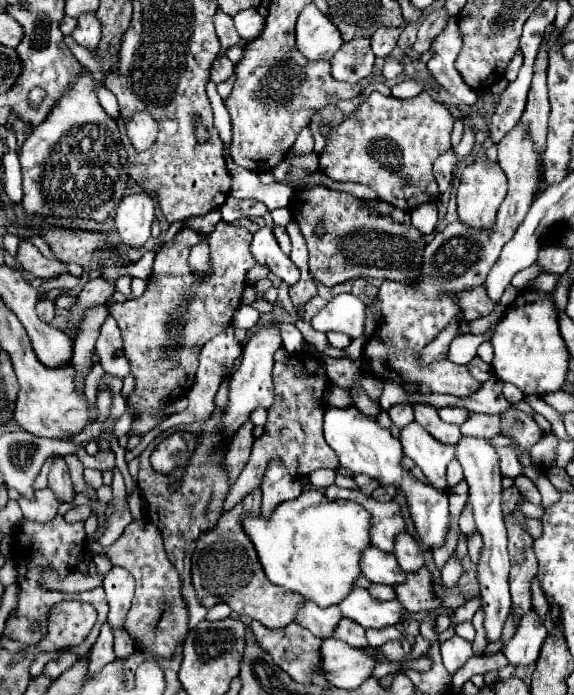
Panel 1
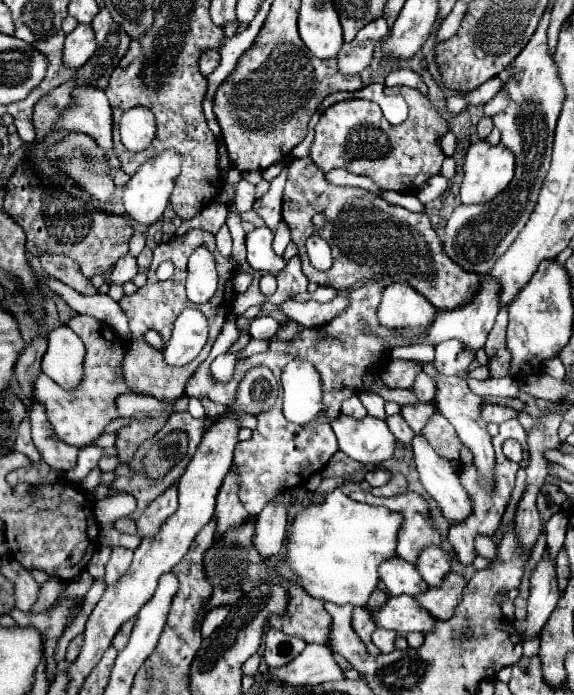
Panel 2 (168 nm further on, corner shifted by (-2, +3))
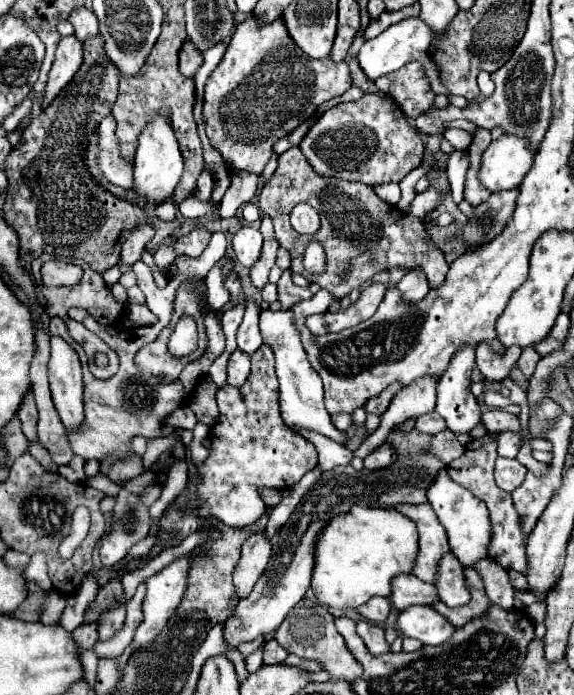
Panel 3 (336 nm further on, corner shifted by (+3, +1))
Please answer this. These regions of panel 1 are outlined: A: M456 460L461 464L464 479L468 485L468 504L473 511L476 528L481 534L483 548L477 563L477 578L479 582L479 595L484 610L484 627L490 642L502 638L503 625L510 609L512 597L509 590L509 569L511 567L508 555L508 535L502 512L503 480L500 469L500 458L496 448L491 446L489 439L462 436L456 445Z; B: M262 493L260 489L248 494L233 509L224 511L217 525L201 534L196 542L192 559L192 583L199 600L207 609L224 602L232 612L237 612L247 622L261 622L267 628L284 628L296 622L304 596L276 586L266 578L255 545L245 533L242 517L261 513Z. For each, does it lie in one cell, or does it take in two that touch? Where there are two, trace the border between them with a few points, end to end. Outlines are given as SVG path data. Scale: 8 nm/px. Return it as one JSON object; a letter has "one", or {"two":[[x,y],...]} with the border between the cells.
{"A":"one","B":"one"}

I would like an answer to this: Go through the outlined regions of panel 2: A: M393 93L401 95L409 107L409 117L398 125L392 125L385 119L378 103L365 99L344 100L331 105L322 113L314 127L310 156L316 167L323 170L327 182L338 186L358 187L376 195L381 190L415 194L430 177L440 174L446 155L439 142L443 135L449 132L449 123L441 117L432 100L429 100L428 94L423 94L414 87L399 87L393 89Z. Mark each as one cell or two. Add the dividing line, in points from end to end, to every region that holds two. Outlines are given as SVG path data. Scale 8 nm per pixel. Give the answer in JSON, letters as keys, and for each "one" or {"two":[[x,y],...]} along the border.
{"A":{"two":[[326,174],[334,167],[345,168],[354,174],[368,177],[381,189]]}}

